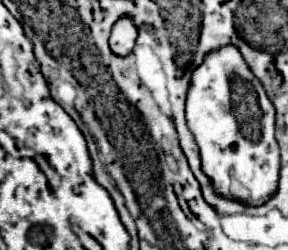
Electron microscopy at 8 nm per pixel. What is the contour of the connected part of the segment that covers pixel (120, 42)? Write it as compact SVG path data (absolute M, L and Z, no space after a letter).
M120 18L114 28L112 28L112 34L110 34L110 50L116 54L116 56L128 56L134 48L134 42L136 42L136 26L132 24L130 18Z

